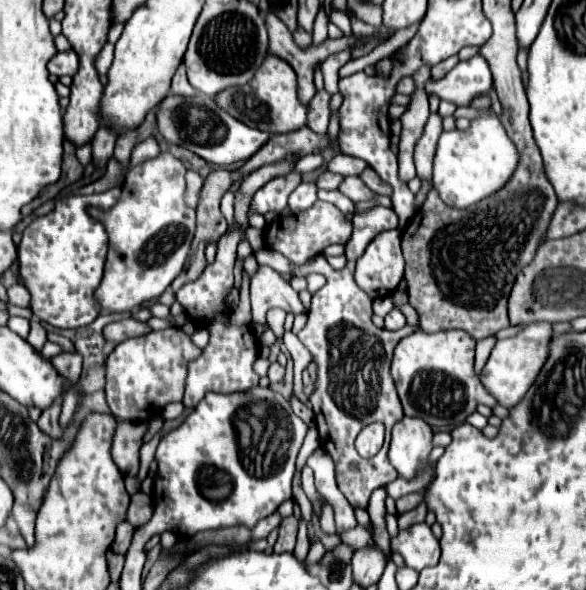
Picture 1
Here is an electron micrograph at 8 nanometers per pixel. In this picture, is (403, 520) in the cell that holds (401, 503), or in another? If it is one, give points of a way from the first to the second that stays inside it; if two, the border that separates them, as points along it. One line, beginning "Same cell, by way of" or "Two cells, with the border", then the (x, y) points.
Two cells, with the border (398, 517), (401, 514), (413, 510), (417, 505), (420, 505), (423, 501), (425, 501)

